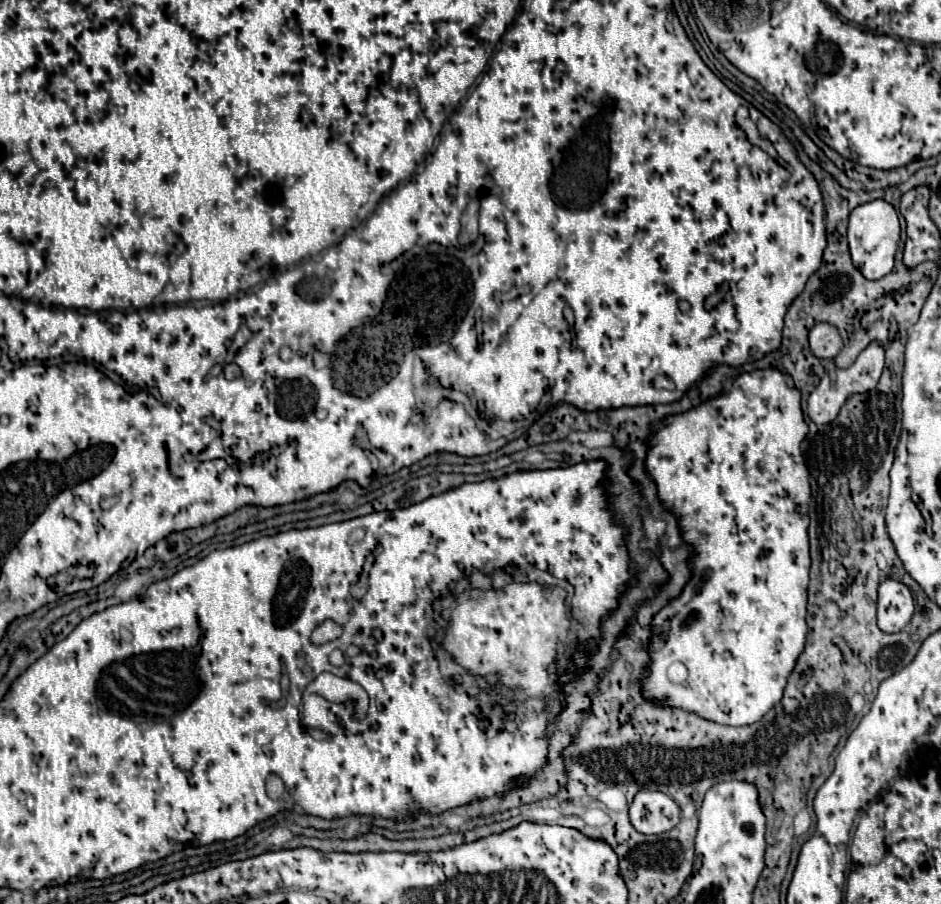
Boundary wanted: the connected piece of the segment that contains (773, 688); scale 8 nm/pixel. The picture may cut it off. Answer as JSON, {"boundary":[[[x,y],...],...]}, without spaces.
{"boundary":[[[764,369],[764,371],[754,371],[754,373],[744,373],[740,375],[732,389],[716,399],[710,399],[702,405],[698,405],[696,409],[688,411],[688,413],[682,413],[682,415],[672,415],[668,419],[664,419],[662,423],[662,429],[658,429],[654,433],[654,437],[650,439],[650,451],[648,451],[648,457],[646,457],[646,469],[648,473],[654,477],[656,485],[658,485],[658,497],[662,499],[664,507],[672,509],[678,517],[680,517],[680,527],[682,527],[682,537],[686,543],[694,545],[696,547],[696,557],[690,559],[690,569],[694,571],[694,581],[690,581],[684,589],[684,593],[674,599],[668,607],[664,607],[652,621],[652,643],[650,643],[650,679],[642,679],[642,695],[650,695],[650,699],[662,699],[664,703],[674,703],[674,707],[682,707],[686,711],[698,711],[698,715],[702,715],[704,719],[710,719],[710,721],[716,721],[720,725],[752,725],[756,721],[760,721],[780,699],[782,699],[782,693],[784,693],[784,687],[786,687],[786,681],[788,681],[788,675],[790,671],[794,669],[794,663],[798,659],[798,655],[802,653],[804,649],[804,641],[806,641],[806,589],[808,589],[808,569],[810,569],[810,553],[808,553],[808,503],[810,503],[810,477],[808,477],[808,471],[806,471],[806,465],[804,465],[804,459],[802,459],[802,453],[800,453],[800,443],[802,439],[806,437],[806,423],[804,423],[804,415],[802,415],[802,407],[800,407],[800,395],[798,391],[794,391],[794,387],[790,387],[786,375],[782,375],[780,371],[774,371],[774,369]]]}

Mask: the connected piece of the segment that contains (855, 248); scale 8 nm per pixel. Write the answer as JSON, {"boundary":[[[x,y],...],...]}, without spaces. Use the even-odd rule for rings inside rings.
{"boundary":[[[876,199],[856,207],[850,213],[850,223],[848,223],[850,253],[852,253],[854,265],[860,269],[860,273],[866,279],[882,279],[892,271],[898,241],[900,241],[900,221],[898,221],[896,209],[890,203]]]}

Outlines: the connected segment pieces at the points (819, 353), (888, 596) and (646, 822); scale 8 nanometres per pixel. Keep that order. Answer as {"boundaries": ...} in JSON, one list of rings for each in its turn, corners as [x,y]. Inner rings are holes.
{"boundaries":[[[[816,323],[810,329],[810,349],[818,359],[834,359],[842,349],[842,337],[830,323]]],[[[886,579],[880,583],[877,601],[878,627],[884,633],[902,631],[914,613],[910,589],[894,579]]],[[[640,791],[630,805],[630,821],[640,833],[664,833],[680,823],[680,807],[662,791]]]]}

